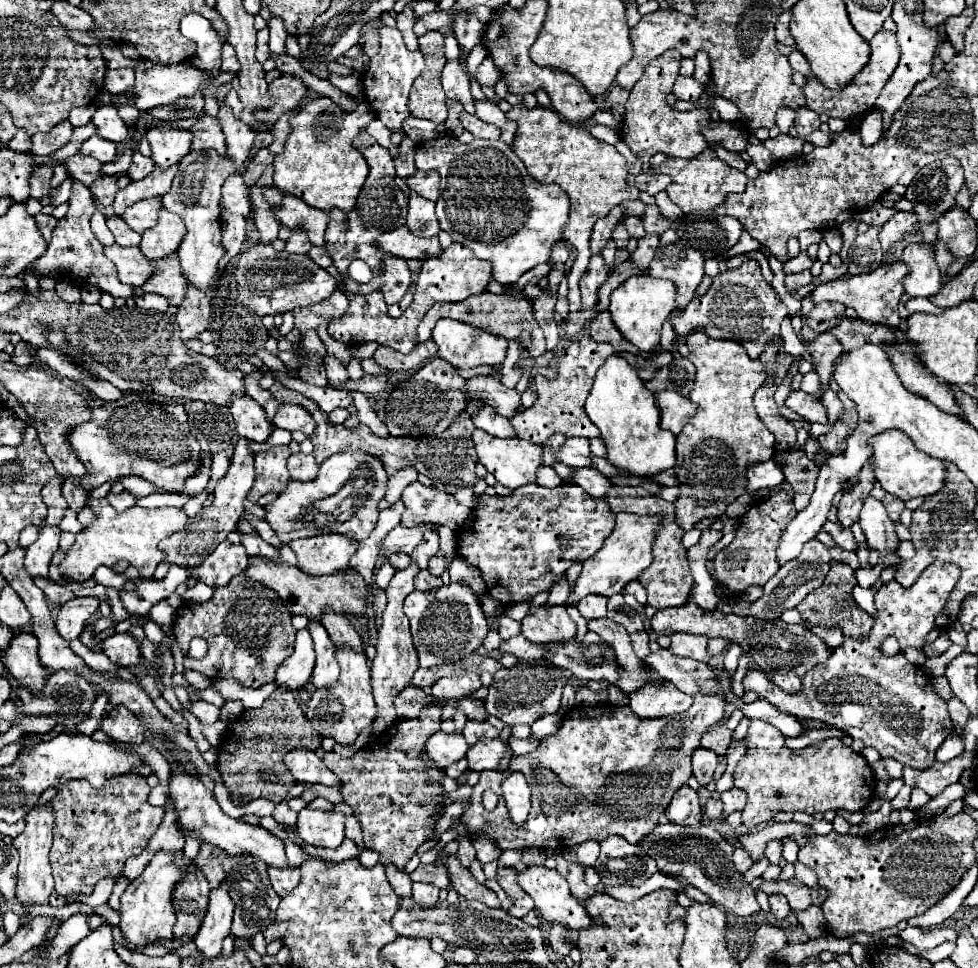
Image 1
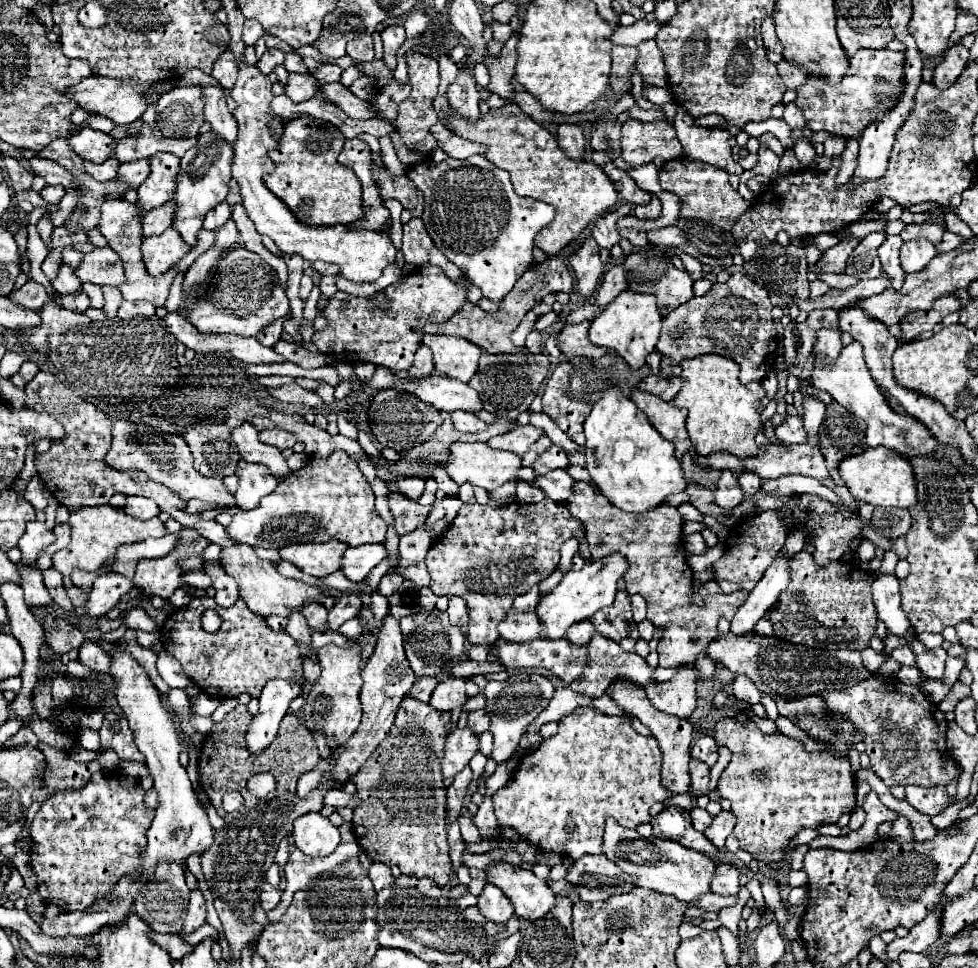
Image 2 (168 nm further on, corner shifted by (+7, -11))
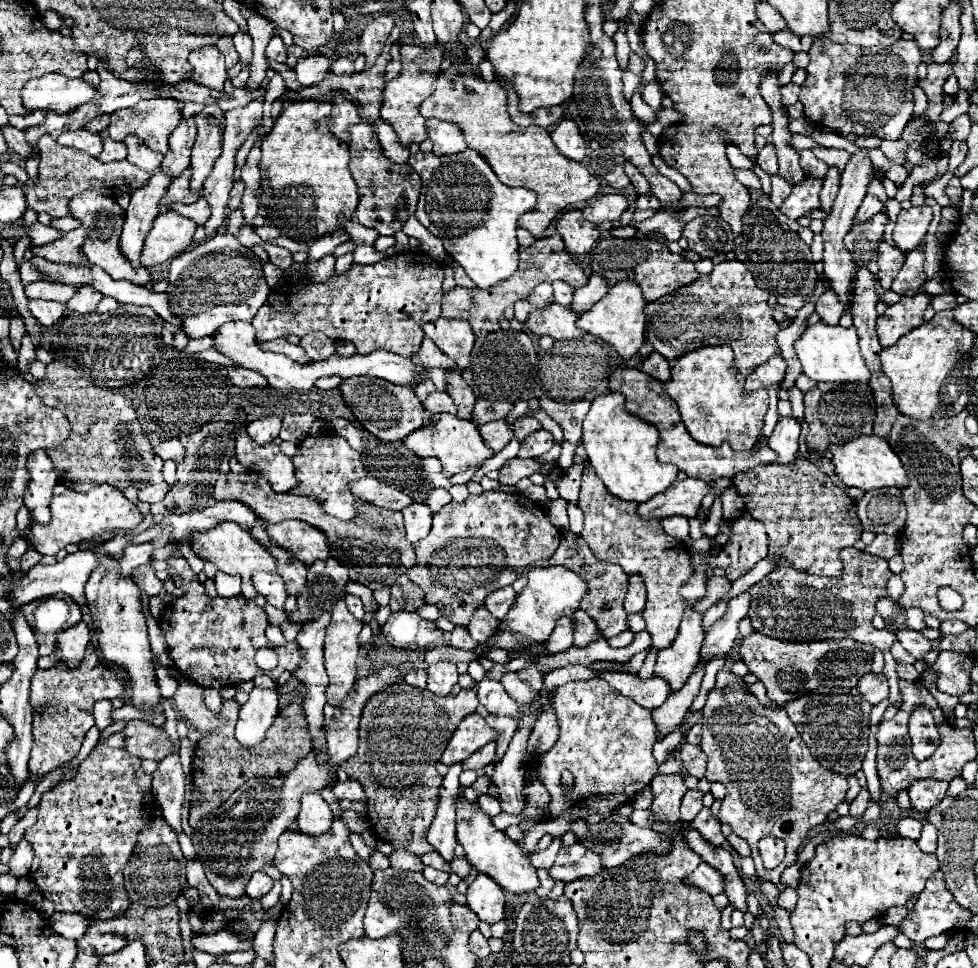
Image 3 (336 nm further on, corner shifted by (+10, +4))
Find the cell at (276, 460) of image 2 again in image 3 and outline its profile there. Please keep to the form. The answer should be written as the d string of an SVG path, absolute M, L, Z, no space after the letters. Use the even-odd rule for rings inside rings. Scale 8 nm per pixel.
M243 426L237 428L235 458L245 466L245 470L259 472L271 484L275 494L285 494L299 484L291 458L285 456L273 442L265 446L255 444Z

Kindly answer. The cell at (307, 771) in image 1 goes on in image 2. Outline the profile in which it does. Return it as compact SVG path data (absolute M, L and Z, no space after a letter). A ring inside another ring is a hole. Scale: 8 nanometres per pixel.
M332 789L332 791L326 793L324 803L332 805L332 807L356 807L358 805L358 795L348 795L342 789Z

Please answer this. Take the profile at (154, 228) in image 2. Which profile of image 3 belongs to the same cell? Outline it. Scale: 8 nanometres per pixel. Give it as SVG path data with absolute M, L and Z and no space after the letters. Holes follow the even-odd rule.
M185 170L185 172L167 188L167 192L165 192L165 196L163 196L159 208L165 210L171 200L177 200L177 202L183 202L183 204L191 204L191 202L195 202L197 198L201 198L199 194L193 194L193 192L191 192L189 182L191 182L191 172Z

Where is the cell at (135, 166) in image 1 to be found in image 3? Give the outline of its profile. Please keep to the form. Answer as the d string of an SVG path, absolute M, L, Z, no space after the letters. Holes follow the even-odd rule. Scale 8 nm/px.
M127 136L123 140L127 144L127 160L139 168L143 168L145 172L155 172L161 166L163 154L155 152L151 148L147 148L143 144L143 140L139 140L137 136Z

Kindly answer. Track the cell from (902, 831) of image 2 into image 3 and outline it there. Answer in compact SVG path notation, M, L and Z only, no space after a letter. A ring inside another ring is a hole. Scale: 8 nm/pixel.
M901 818L897 822L897 830L899 830L899 836L903 838L911 838L911 840L919 840L921 836L921 822L915 820L915 818Z

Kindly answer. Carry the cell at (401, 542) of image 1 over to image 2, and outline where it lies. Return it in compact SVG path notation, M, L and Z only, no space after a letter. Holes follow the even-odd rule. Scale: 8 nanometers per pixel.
M362 545L358 549L348 549L342 557L344 575L350 581L364 581L366 575L386 557L384 545Z

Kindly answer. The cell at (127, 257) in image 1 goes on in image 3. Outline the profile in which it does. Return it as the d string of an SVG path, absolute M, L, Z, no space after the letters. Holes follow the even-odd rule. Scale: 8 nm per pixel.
M75 228L71 232L63 232L57 240L43 244L43 246L33 246L31 252L35 256L41 256L49 262L63 262L63 264L83 264L83 252L79 252L79 244L83 244L87 236L87 228Z

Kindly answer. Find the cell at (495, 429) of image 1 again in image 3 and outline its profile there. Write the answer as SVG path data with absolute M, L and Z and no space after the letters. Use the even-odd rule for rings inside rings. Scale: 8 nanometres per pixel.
M435 390L427 396L427 400L423 402L423 408L425 412L429 414L435 414L435 412L447 412L447 414L457 414L457 408L453 404L453 400L449 398L447 392L441 392L441 390Z

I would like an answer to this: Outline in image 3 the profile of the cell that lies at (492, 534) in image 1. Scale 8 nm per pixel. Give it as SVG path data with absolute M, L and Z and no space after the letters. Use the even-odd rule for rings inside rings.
M503 490L483 492L481 496L469 496L463 502L451 502L433 514L431 532L413 544L415 566L405 574L425 592L425 604L435 604L441 616L449 618L455 626L465 626L467 616L483 604L485 596L497 588L513 584L523 570L511 566L533 566L539 560L549 560L561 542L561 532L549 522L543 508L533 502L527 504L521 494L509 494Z

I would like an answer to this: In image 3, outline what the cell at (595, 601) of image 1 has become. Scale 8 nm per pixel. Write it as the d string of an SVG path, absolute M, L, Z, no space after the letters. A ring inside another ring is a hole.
M563 618L559 620L559 624L555 626L555 632L549 636L547 644L543 646L541 656L549 656L549 654L559 654L565 652L573 646L573 634L571 634L571 620Z

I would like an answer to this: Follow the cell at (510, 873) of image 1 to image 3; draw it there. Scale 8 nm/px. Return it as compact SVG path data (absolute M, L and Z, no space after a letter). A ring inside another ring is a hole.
M477 874L477 878L469 884L467 890L467 906L477 914L479 920L495 924L503 920L505 910L503 890L487 874Z

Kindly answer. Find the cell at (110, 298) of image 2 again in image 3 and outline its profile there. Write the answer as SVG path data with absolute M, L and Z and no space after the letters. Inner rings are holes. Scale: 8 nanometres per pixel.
M85 284L85 286L77 288L75 296L67 302L67 308L77 314L91 314L91 312L95 312L101 298L103 298L101 292L97 292L93 286Z

